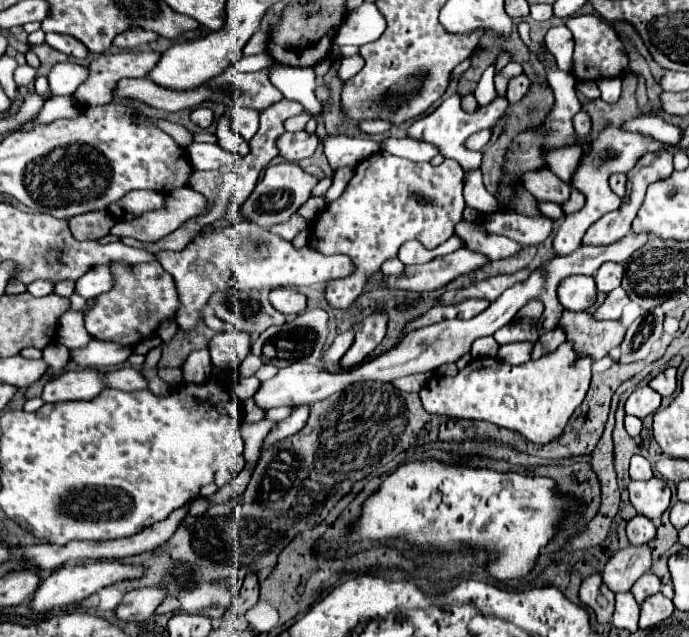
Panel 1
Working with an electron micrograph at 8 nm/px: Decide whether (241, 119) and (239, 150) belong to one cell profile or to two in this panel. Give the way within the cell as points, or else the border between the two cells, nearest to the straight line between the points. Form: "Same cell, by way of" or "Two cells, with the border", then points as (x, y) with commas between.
Two cells, with the border (229, 112), (231, 129), (233, 130), (233, 133), (236, 133), (240, 138), (242, 138), (242, 140), (245, 140), (247, 143), (249, 143)

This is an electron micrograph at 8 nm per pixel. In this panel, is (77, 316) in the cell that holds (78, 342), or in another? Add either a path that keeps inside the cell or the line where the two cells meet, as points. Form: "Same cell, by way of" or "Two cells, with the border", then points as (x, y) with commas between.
Same cell, by way of (77, 329)

